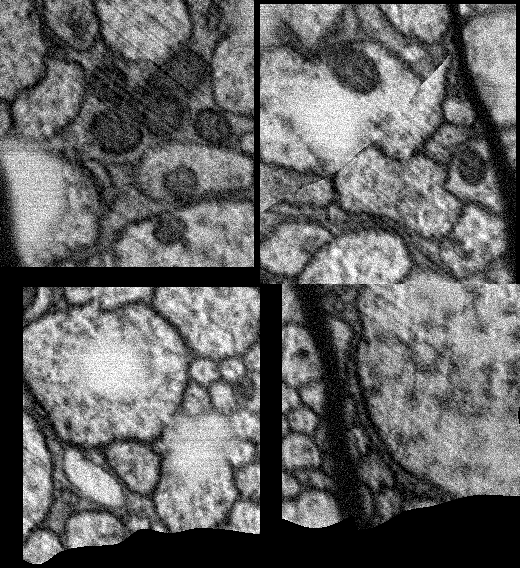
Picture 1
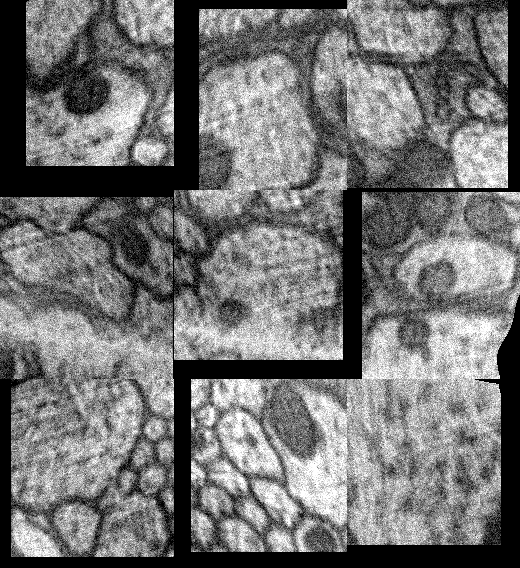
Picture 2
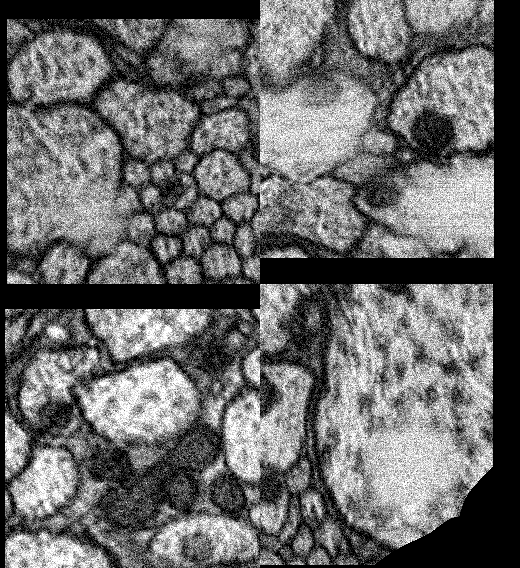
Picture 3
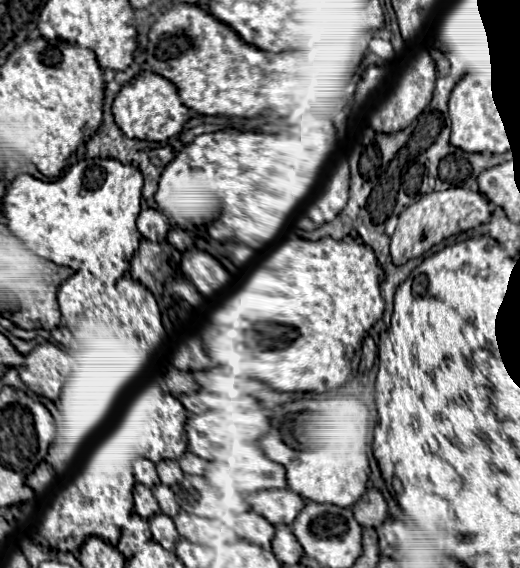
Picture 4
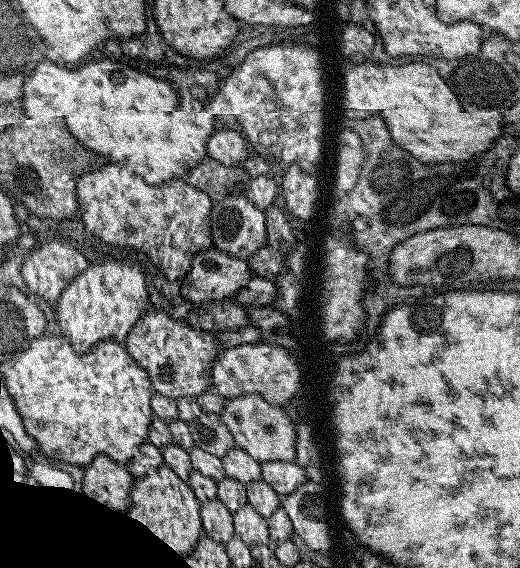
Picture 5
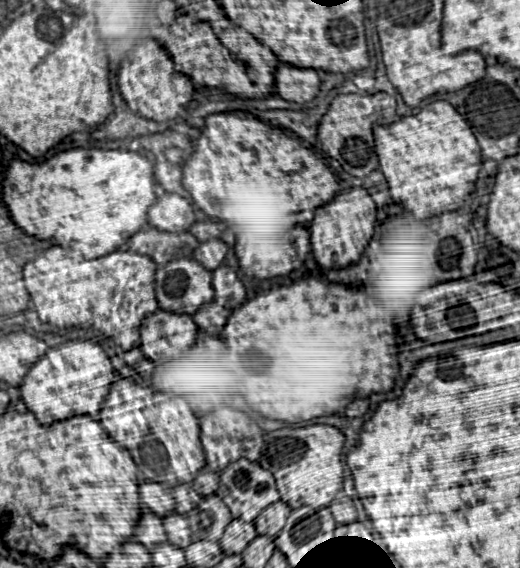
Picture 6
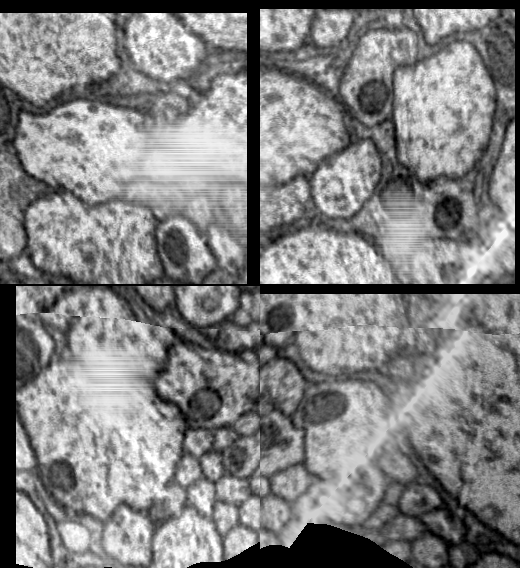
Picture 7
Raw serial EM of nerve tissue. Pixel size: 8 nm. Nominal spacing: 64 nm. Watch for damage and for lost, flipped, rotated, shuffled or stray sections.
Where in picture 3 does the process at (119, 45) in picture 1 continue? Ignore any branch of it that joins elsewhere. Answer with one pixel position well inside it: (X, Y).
(148, 404)

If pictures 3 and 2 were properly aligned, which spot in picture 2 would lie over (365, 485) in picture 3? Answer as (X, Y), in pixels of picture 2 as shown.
(384, 535)

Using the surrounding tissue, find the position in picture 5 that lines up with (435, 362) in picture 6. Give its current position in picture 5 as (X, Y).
(409, 313)

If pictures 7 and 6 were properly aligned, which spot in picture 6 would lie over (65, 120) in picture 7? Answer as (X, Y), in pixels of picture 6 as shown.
(60, 173)

